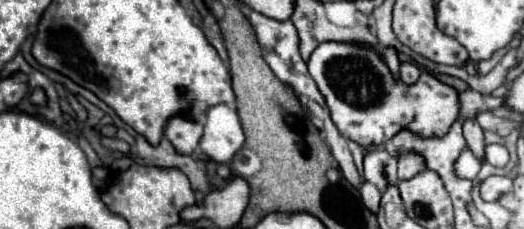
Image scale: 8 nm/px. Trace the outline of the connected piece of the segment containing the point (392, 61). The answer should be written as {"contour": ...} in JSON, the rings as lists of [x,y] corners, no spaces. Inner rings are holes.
{"contour":[[[388,47],[388,49],[384,51],[384,61],[386,61],[388,69],[392,71],[394,79],[400,79],[400,73],[398,73],[398,69],[400,69],[400,61],[398,61],[398,57],[396,57],[396,49],[394,49],[394,47]]]}

